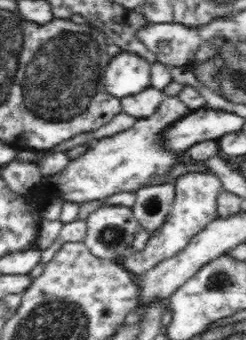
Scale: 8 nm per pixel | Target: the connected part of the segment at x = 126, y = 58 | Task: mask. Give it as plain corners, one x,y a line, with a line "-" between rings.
121,51
113,56
105,68
105,89
118,99
134,96
151,86
151,63
136,53

